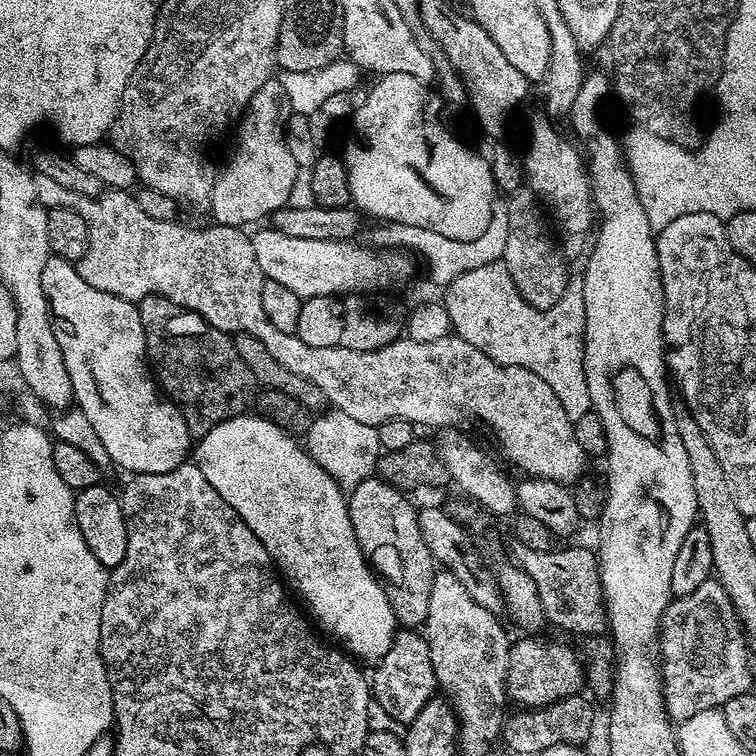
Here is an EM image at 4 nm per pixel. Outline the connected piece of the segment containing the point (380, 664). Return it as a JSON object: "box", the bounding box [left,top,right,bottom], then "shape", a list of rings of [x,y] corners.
{"box":[370,631,437,725],"shape":[[[397,631],[390,650],[386,650],[382,659],[375,661],[373,668],[376,669],[370,672],[371,699],[376,700],[390,718],[398,718],[404,725],[418,718],[418,710],[437,695],[434,666],[430,666],[430,646],[419,631]]]}

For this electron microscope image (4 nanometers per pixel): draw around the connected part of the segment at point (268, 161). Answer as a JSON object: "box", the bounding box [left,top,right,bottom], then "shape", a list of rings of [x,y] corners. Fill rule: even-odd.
{"box":[207,78,298,228],"shape":[[[279,78],[268,80],[258,94],[250,98],[248,111],[238,124],[240,137],[236,140],[236,149],[229,154],[224,165],[219,165],[214,190],[207,202],[215,223],[228,224],[232,228],[255,225],[260,222],[255,220],[271,217],[288,204],[298,162],[284,131],[288,128],[288,119],[293,116],[290,98],[286,98],[286,86]]]}

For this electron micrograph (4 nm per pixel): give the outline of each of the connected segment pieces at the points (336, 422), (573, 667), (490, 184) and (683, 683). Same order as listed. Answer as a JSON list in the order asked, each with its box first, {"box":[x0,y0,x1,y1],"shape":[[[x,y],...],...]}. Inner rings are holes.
[{"box":[306,410,382,490],"shape":[[[335,410],[325,411],[313,419],[306,433],[306,447],[318,466],[325,468],[345,490],[358,486],[358,482],[373,475],[382,455],[375,424],[357,422],[355,418],[350,418],[350,414]]]},{"box":[508,634,586,708],"shape":[[[524,634],[511,641],[508,663],[508,699],[525,708],[544,708],[567,696],[579,696],[586,688],[586,664],[581,653],[568,644],[543,640],[540,634]]]},{"box":[342,74,498,242],"shape":[[[386,74],[377,81],[365,94],[364,101],[355,105],[350,117],[353,136],[342,149],[352,204],[365,217],[379,216],[382,220],[389,220],[388,224],[392,226],[418,226],[458,242],[476,238],[489,224],[492,207],[498,198],[494,174],[490,174],[487,159],[467,148],[428,113],[425,81],[410,78],[410,74]]]},{"box":[658,580,753,721],"shape":[[[707,580],[694,594],[675,597],[660,619],[658,633],[664,706],[673,721],[694,718],[702,710],[720,708],[730,698],[749,691],[753,685],[747,650],[740,621],[719,580]]]}]

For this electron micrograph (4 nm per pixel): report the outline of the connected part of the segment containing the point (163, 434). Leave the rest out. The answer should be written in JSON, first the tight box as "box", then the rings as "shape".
{"box":[40,258,194,474],"shape":[[[49,258],[44,264],[44,269],[40,275],[40,285],[44,291],[44,297],[48,300],[48,311],[52,313],[52,329],[54,338],[58,338],[58,347],[62,350],[62,358],[66,362],[66,374],[70,374],[70,384],[72,386],[72,398],[75,407],[79,408],[82,414],[86,414],[86,419],[94,426],[94,431],[98,433],[98,438],[102,438],[102,446],[106,446],[106,454],[110,454],[112,464],[120,466],[128,474],[138,473],[169,473],[178,465],[185,463],[189,459],[190,449],[194,444],[194,437],[189,432],[182,414],[175,404],[164,395],[158,387],[154,373],[148,362],[148,347],[146,346],[146,334],[142,330],[140,321],[140,309],[133,301],[123,300],[114,294],[106,294],[106,290],[94,290],[86,278],[82,278],[79,267],[75,263],[59,258]]]}

